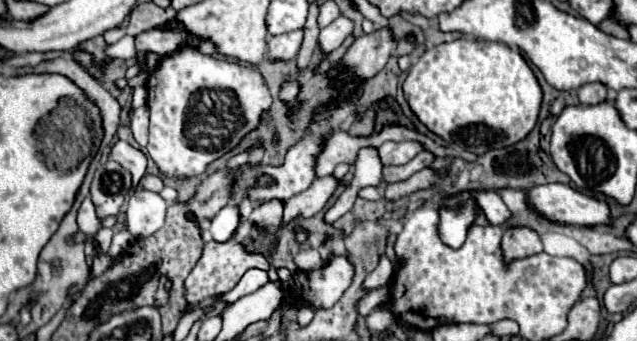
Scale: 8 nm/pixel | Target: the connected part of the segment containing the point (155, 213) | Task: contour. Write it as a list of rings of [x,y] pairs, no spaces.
[[[139,189],[127,203],[127,229],[135,239],[153,235],[165,221],[167,203],[153,191]]]

